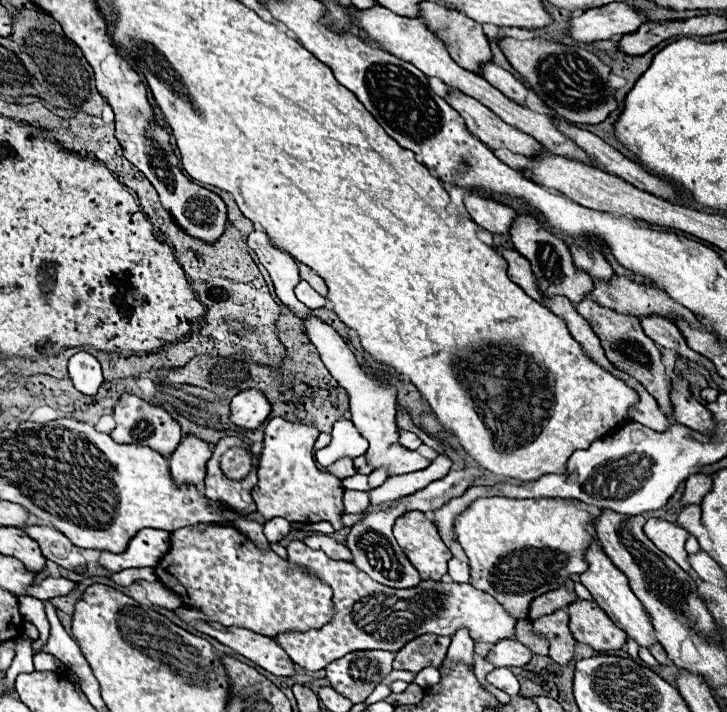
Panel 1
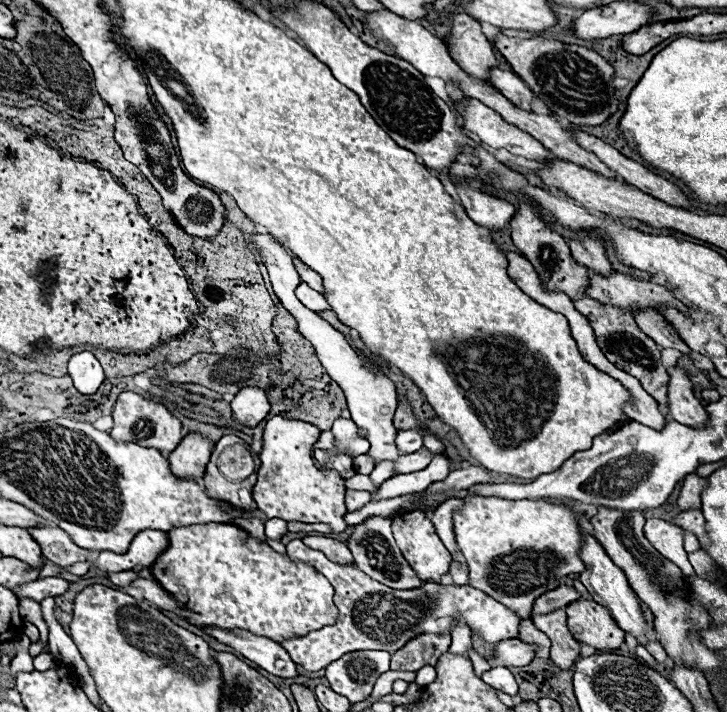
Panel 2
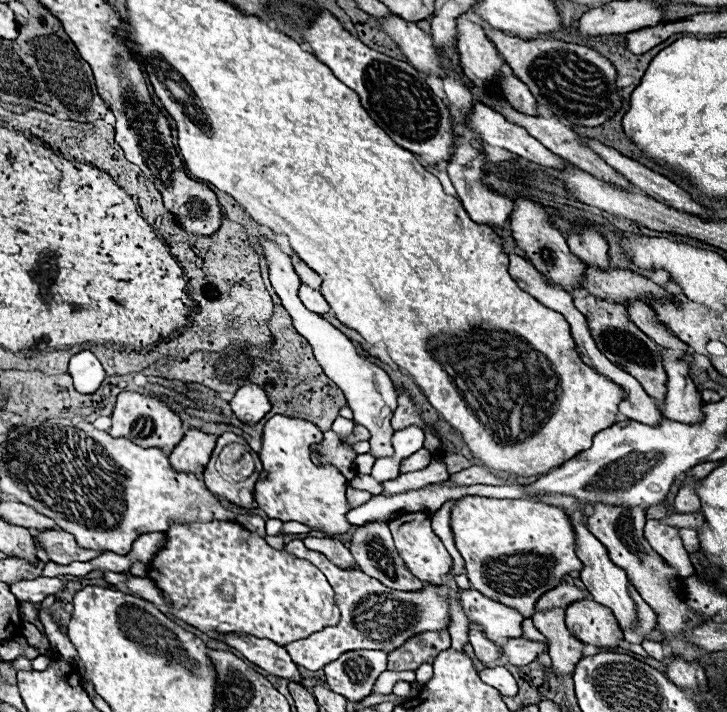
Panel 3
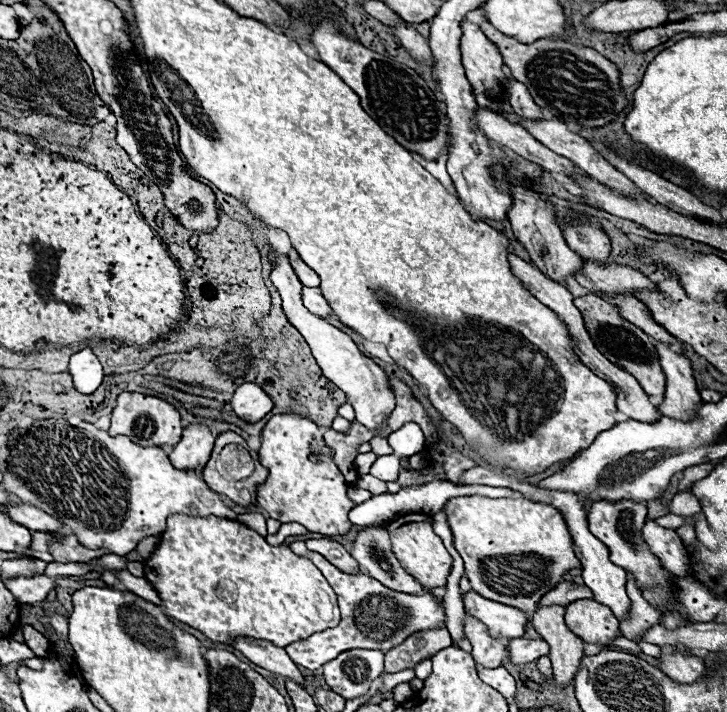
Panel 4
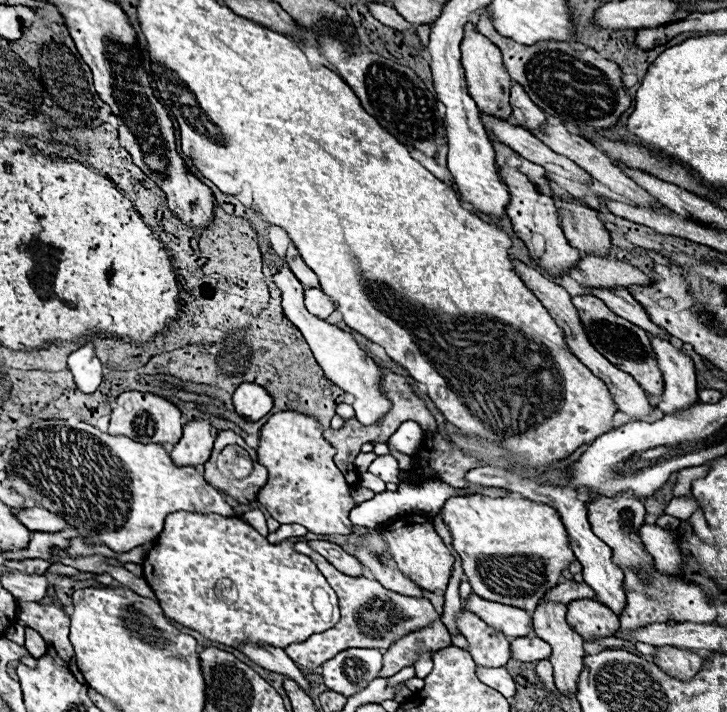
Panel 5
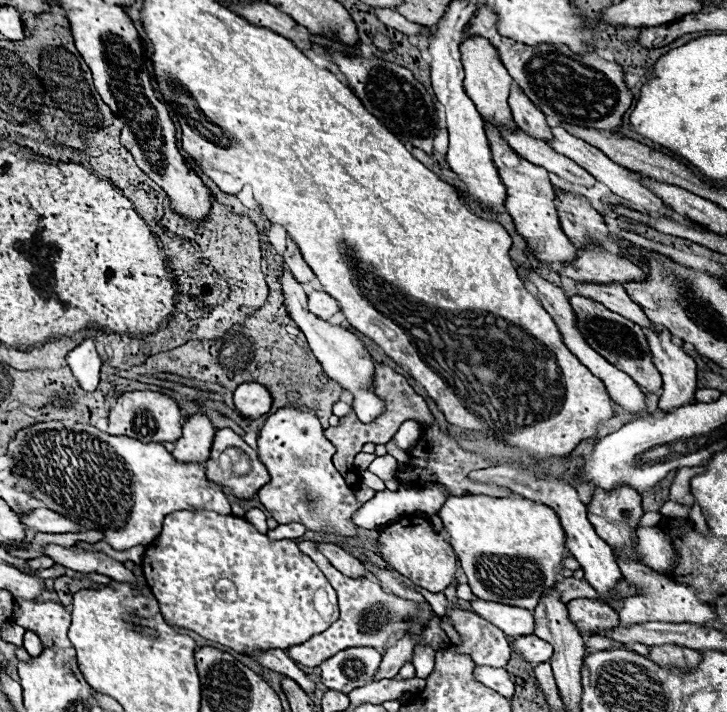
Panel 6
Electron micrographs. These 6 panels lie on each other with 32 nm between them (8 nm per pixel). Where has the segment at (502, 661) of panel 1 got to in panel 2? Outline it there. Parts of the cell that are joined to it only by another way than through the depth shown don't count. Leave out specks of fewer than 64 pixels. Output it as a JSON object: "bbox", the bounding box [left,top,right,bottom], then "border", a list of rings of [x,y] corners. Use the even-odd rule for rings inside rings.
{"bbox":[494,640,534,666],"border":[[[502,640],[494,648],[494,666],[526,666],[534,658],[534,648],[530,644],[516,640]]]}

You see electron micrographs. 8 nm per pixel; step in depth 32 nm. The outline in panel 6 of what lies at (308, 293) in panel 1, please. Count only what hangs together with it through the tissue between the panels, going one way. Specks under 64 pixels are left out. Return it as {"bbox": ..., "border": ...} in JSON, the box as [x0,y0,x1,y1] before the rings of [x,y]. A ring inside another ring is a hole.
{"bbox":[308,290,340,320],"border":[[[314,290],[314,292],[308,294],[308,310],[314,312],[322,320],[328,320],[332,314],[340,312],[336,300],[330,298],[330,296],[326,296],[326,292],[318,292],[318,290]]]}

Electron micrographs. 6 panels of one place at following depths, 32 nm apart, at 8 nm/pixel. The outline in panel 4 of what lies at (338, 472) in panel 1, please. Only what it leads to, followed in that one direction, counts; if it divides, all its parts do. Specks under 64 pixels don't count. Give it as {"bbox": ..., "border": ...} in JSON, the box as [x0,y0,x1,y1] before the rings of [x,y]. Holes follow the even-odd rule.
{"bbox":[324,422,374,482],"border":[[[352,422],[352,428],[346,434],[334,432],[332,428],[324,432],[324,442],[332,450],[332,460],[348,482],[354,482],[358,478],[358,472],[354,470],[354,458],[358,454],[356,448],[358,444],[368,442],[370,436],[374,436],[374,432],[370,432],[366,426],[358,422]]]}

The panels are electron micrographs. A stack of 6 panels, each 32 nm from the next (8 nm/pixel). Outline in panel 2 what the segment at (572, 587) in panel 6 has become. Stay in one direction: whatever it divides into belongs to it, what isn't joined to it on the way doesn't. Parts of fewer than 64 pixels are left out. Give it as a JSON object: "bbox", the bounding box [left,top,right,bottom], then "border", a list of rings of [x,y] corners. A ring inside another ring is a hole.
{"bbox":[532,586,580,616],"border":[[[558,586],[556,590],[550,590],[550,592],[542,594],[542,596],[538,596],[538,600],[534,600],[532,616],[554,612],[554,610],[558,610],[558,608],[564,608],[564,606],[576,602],[576,600],[580,600],[580,594],[578,594],[574,588]]]}

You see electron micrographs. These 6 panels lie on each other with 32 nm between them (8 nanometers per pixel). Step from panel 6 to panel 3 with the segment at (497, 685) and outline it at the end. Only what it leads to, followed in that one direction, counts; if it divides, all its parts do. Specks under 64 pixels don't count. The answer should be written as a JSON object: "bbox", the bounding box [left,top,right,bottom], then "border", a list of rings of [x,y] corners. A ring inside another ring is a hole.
{"bbox":[480,666,518,696],"border":[[[496,666],[496,668],[486,668],[480,672],[480,678],[490,684],[492,688],[496,688],[500,694],[504,696],[516,696],[518,694],[518,686],[516,680],[512,678],[512,674],[504,668],[504,666]]]}

